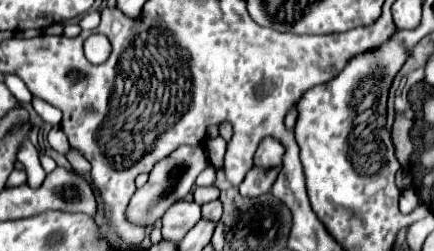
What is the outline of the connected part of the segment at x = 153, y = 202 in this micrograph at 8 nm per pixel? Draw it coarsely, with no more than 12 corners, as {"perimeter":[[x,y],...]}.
{"perimeter":[[203,147],[153,167],[127,217],[151,229],[209,165]]}

